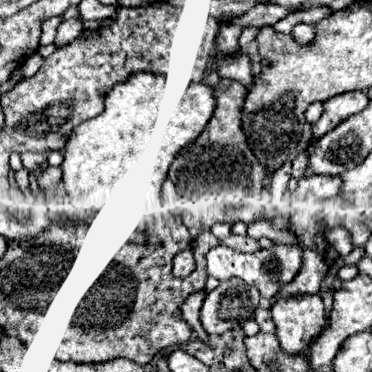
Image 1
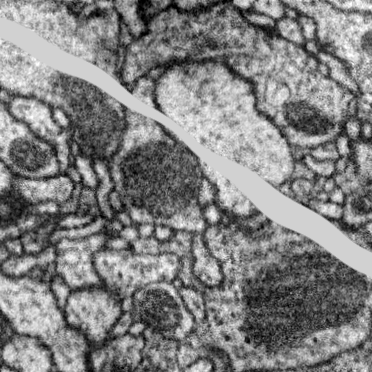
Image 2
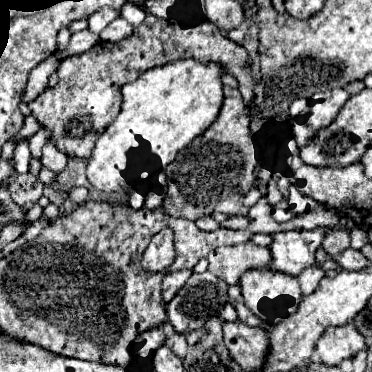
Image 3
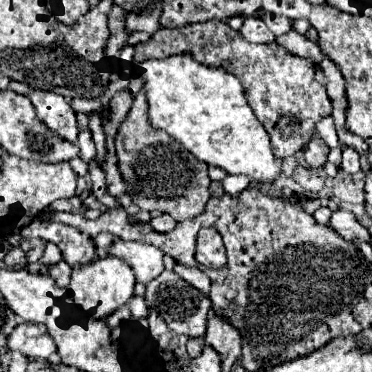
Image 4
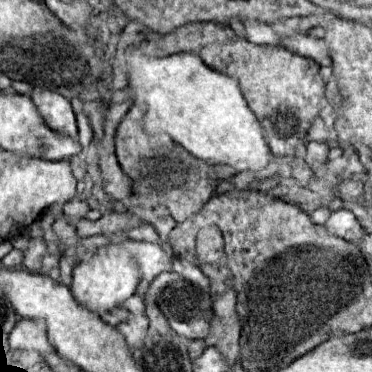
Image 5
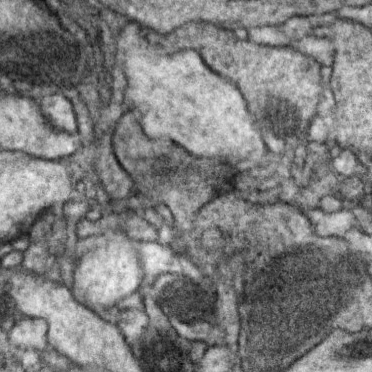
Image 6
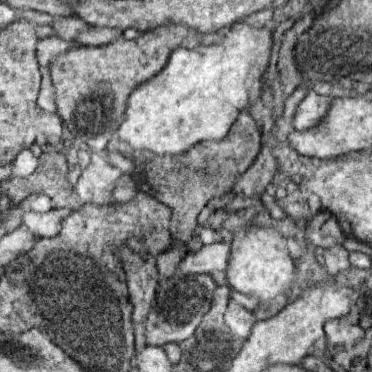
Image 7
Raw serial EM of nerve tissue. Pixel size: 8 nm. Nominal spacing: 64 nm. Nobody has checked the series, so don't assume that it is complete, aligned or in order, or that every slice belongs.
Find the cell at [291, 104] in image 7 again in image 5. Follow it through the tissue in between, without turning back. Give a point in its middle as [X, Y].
[85, 136]

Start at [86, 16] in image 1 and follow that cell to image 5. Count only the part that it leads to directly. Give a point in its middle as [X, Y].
[283, 28]

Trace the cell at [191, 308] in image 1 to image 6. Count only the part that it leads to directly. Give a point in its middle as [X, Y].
[189, 268]

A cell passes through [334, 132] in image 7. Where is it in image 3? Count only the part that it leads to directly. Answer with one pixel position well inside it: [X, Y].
[371, 115]

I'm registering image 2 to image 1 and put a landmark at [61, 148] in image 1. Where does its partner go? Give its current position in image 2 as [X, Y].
[295, 144]

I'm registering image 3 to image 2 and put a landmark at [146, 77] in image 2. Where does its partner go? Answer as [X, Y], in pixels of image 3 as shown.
[228, 82]

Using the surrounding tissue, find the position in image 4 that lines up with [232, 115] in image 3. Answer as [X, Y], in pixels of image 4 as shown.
[139, 115]

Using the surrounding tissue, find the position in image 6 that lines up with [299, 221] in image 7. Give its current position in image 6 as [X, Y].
[72, 221]

